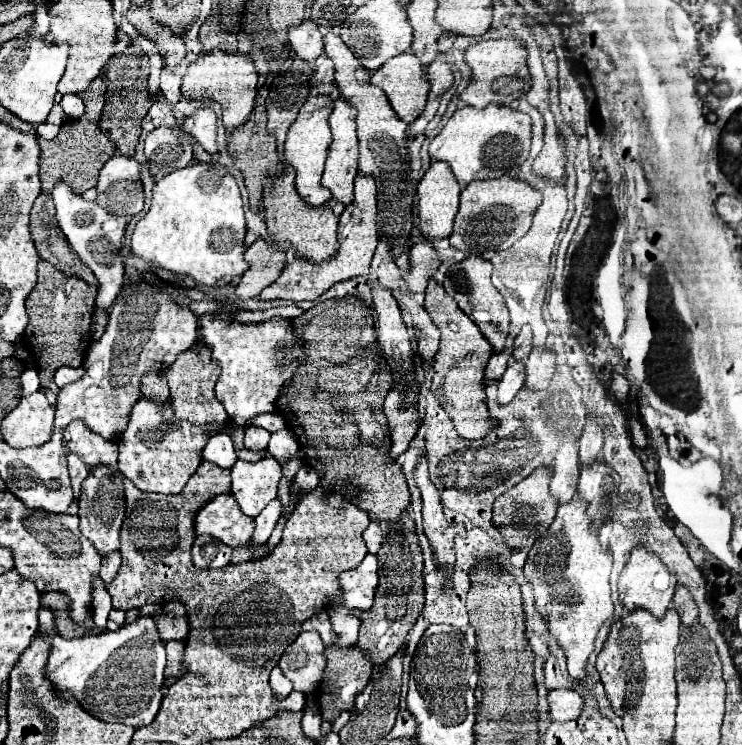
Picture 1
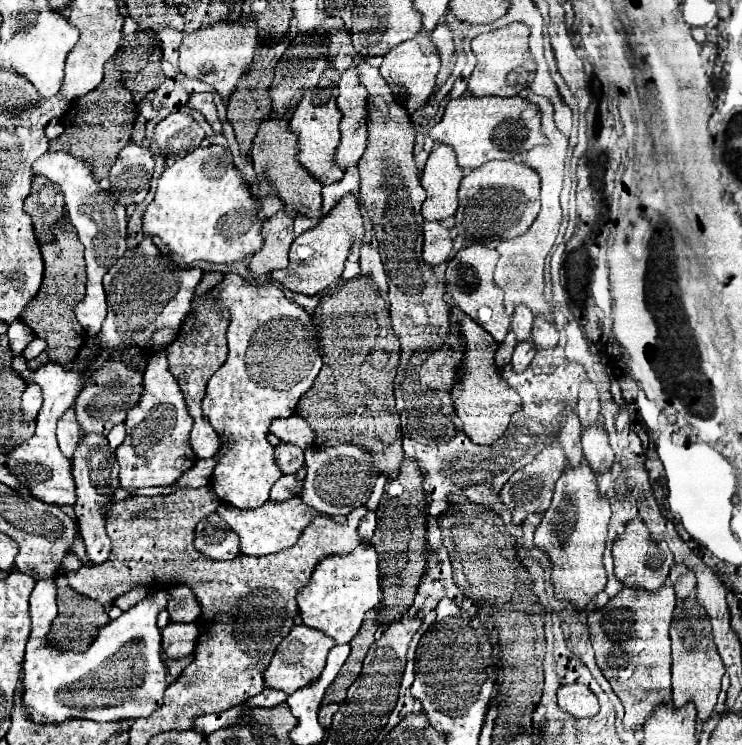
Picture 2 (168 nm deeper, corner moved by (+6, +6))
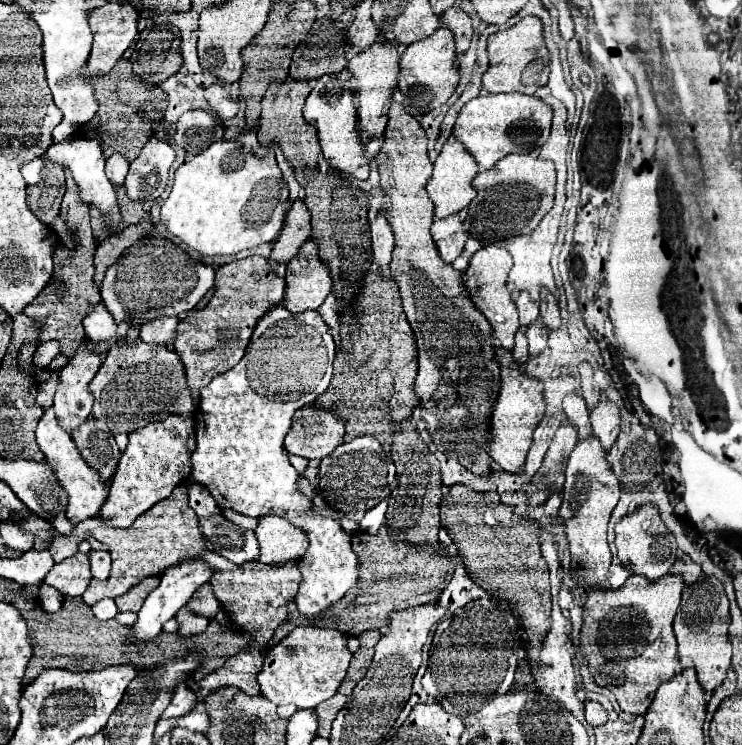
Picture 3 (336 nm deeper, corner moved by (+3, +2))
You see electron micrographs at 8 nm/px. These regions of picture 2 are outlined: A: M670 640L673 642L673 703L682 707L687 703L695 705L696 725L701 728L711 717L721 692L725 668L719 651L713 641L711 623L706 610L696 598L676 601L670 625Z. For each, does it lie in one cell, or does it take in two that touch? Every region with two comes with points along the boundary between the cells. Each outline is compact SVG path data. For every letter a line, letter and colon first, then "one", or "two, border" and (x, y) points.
A: one

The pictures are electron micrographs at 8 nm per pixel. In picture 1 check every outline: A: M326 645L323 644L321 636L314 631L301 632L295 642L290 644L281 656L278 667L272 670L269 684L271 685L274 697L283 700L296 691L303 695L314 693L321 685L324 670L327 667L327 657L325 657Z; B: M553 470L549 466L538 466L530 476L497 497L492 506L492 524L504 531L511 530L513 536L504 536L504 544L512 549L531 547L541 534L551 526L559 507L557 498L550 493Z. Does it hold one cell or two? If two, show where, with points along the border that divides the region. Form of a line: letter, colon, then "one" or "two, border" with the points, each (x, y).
A: two, border (279, 667), (280, 671), (292, 684), (293, 691)
B: one

